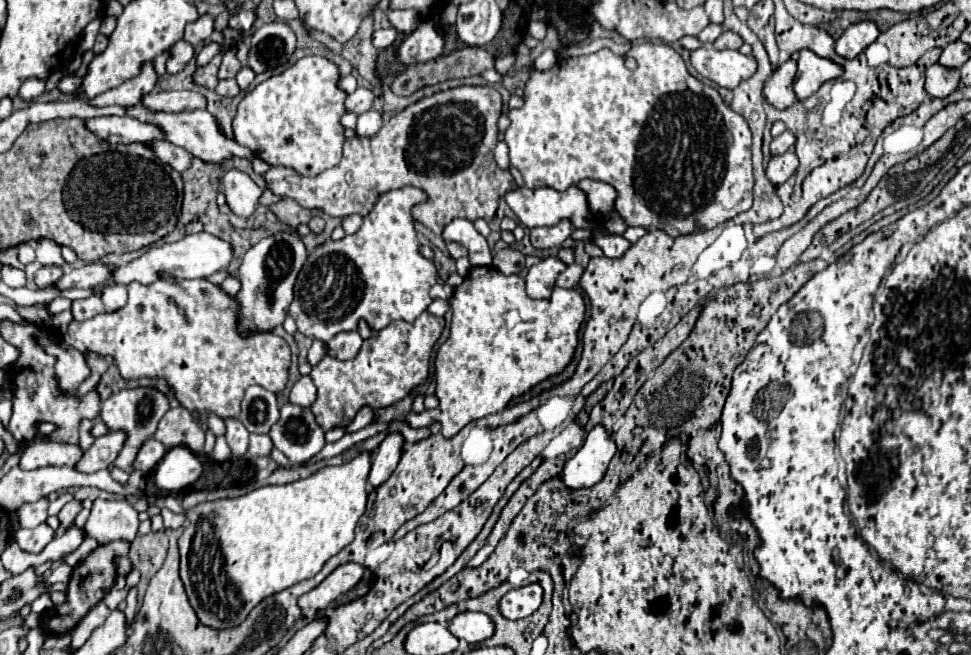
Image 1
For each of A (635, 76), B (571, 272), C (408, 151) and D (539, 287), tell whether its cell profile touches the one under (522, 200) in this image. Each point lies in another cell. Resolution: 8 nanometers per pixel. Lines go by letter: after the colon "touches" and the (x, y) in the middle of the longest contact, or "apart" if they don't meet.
A: touches (550, 187)
B: apart
C: touches (510, 190)
D: apart

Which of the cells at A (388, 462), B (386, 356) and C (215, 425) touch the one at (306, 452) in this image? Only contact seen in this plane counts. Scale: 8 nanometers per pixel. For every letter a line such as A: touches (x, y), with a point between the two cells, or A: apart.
A: apart
B: touches (316, 421)
C: apart

